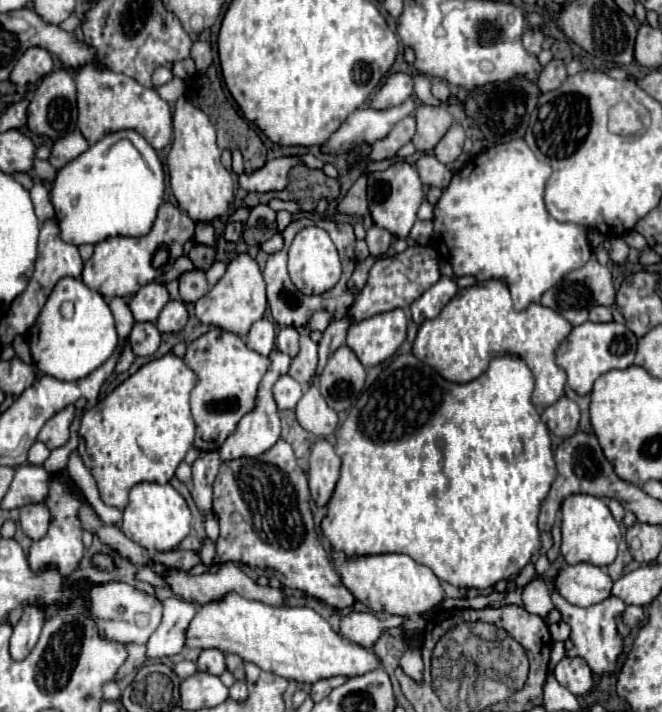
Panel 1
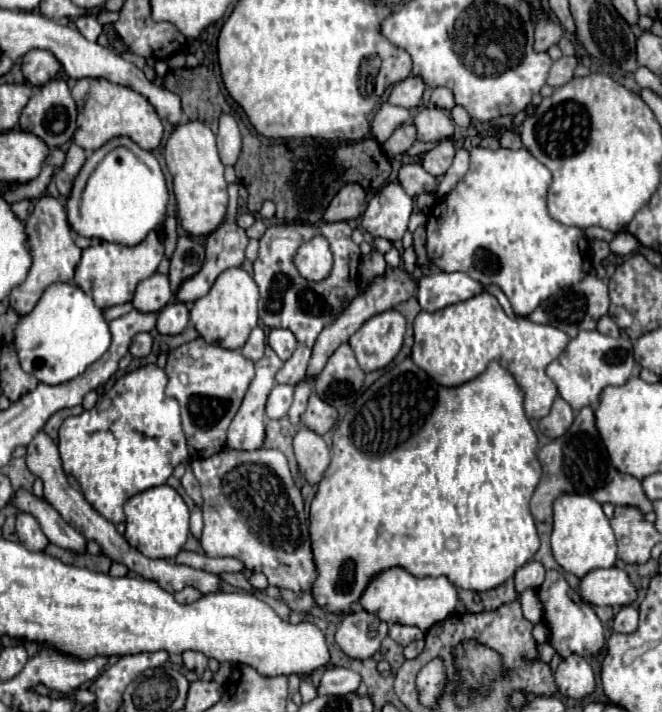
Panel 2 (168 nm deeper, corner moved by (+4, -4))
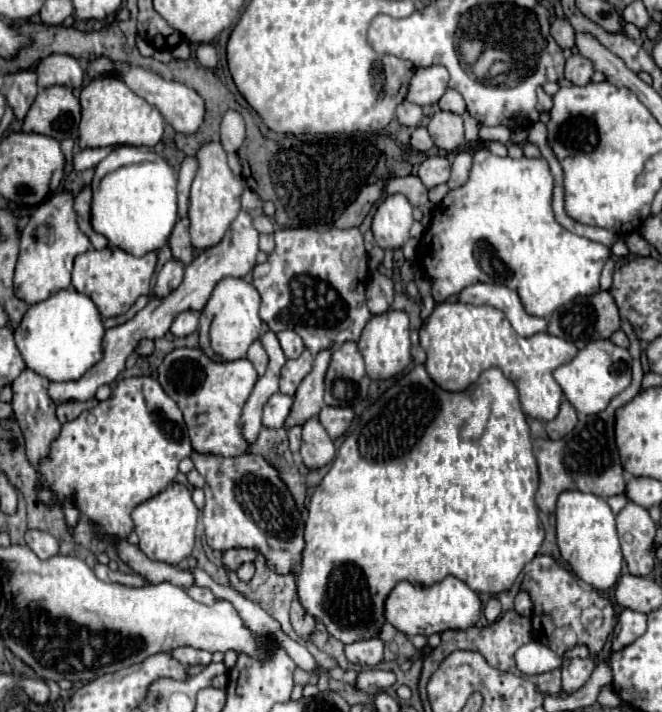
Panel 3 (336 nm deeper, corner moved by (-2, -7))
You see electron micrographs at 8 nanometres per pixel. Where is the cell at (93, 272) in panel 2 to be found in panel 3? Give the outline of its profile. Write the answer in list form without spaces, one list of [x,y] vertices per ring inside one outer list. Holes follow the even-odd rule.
[[[106,247],[102,251],[88,249],[86,253],[74,259],[72,287],[80,293],[86,293],[98,305],[102,317],[116,317],[126,313],[140,295],[150,293],[150,281],[156,269],[156,261],[158,261],[156,251],[144,257],[134,257],[118,247]]]

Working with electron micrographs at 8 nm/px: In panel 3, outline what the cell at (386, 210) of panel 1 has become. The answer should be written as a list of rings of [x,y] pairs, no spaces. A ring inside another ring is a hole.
[[[396,193],[386,197],[372,219],[372,233],[382,249],[398,249],[410,239],[410,227],[414,223],[410,201]]]

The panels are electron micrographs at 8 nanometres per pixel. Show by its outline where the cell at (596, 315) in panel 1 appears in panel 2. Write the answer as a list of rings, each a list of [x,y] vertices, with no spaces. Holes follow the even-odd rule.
[[[604,316],[604,318],[598,322],[598,332],[602,332],[602,334],[610,334],[612,338],[618,338],[618,336],[620,336],[620,328],[612,322],[610,316]]]

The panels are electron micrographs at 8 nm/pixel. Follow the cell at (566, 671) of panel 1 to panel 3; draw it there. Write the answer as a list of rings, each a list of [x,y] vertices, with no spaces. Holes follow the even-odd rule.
[[[570,659],[562,663],[562,691],[564,693],[574,693],[578,691],[586,681],[590,669],[596,667],[594,659]]]

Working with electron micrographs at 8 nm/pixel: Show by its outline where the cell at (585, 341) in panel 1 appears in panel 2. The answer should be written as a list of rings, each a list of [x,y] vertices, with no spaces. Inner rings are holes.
[[[584,330],[570,340],[566,350],[548,364],[546,374],[556,384],[560,396],[574,408],[582,410],[584,406],[596,406],[600,394],[606,386],[622,386],[634,368],[632,342],[628,338],[604,336],[598,330]]]

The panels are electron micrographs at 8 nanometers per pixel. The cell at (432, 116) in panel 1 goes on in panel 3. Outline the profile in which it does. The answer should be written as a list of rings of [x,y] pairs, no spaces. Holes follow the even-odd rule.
[[[436,111],[430,117],[428,133],[430,133],[430,137],[438,149],[452,151],[464,141],[462,117],[448,113],[448,111]]]

